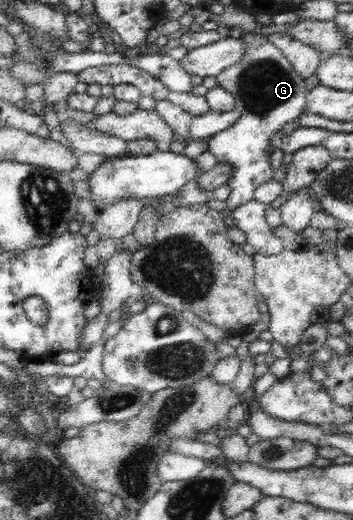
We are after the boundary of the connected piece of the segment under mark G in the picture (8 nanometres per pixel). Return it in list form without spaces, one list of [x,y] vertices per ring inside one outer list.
[[[244,33],[240,39],[245,42],[244,57],[240,57],[240,61],[230,65],[228,69],[224,69],[215,77],[217,86],[222,87],[234,97],[235,111],[239,117],[234,125],[228,126],[224,131],[207,139],[207,150],[216,157],[217,163],[229,163],[233,167],[231,178],[227,181],[230,194],[225,200],[231,211],[252,200],[256,188],[274,177],[270,156],[265,154],[266,149],[271,149],[270,137],[274,137],[274,133],[278,133],[283,125],[303,114],[309,93],[305,79],[295,72],[283,51],[274,46],[268,36]]]

